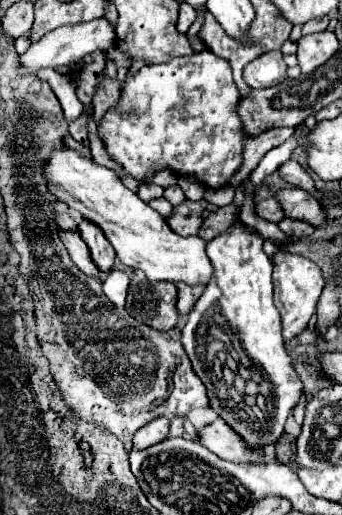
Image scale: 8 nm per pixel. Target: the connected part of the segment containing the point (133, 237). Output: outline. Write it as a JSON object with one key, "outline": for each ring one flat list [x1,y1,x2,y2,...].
{"outline":[[55,149,43,167,43,175,49,193,55,195,57,201,79,211,83,219,95,223,103,231,123,265,143,271,149,281,183,281,187,285,209,283,213,267,205,253,205,241,201,237,181,237,173,233,155,209,119,181,115,171,85,159,77,151]]}

